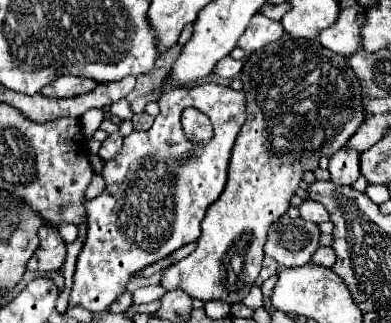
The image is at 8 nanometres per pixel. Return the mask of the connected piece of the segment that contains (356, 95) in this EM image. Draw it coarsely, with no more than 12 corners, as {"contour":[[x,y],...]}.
{"contour":[[250,55],[198,247],[160,281],[238,303],[304,171],[366,119],[348,59]]}

